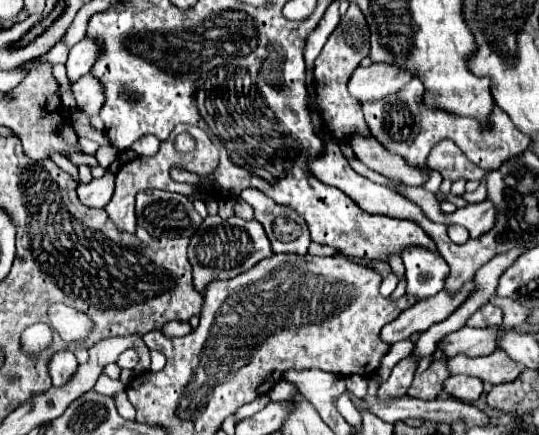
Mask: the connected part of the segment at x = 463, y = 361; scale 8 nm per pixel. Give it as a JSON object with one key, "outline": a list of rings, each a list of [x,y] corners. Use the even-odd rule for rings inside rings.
{"outline":[[[496,349],[494,353],[484,355],[484,357],[456,355],[456,357],[448,359],[446,369],[450,371],[450,375],[470,375],[470,377],[478,377],[486,383],[514,381],[522,371],[522,367],[500,349]]]}

